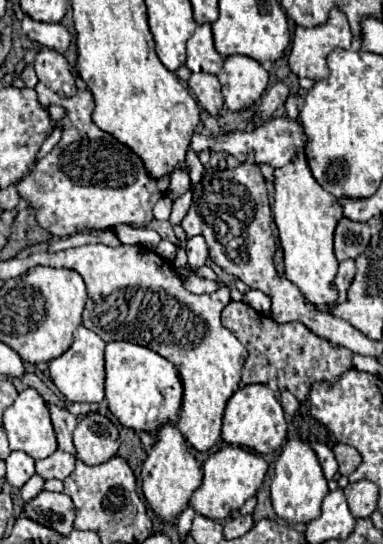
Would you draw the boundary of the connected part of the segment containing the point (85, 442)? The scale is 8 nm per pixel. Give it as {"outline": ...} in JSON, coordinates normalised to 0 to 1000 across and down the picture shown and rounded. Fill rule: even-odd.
{"outline":[[[266,761],[219,765],[193,790],[198,842],[230,857],[256,857],[303,838],[313,820],[308,787]]]}

